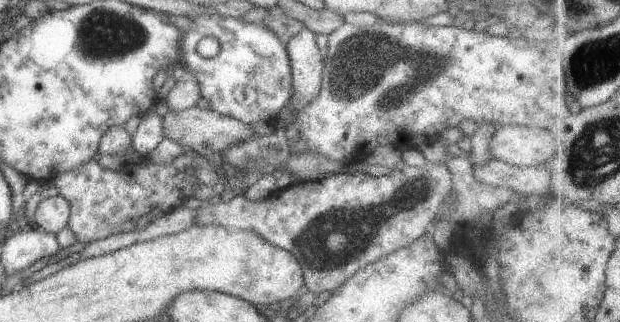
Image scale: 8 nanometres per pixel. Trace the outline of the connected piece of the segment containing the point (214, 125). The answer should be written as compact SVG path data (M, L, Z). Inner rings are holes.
M197 106L183 110L168 110L163 117L162 127L164 138L175 141L184 148L190 148L204 159L209 159L214 152L221 152L223 149L249 138L252 134L256 134L248 124L210 109L199 109Z

